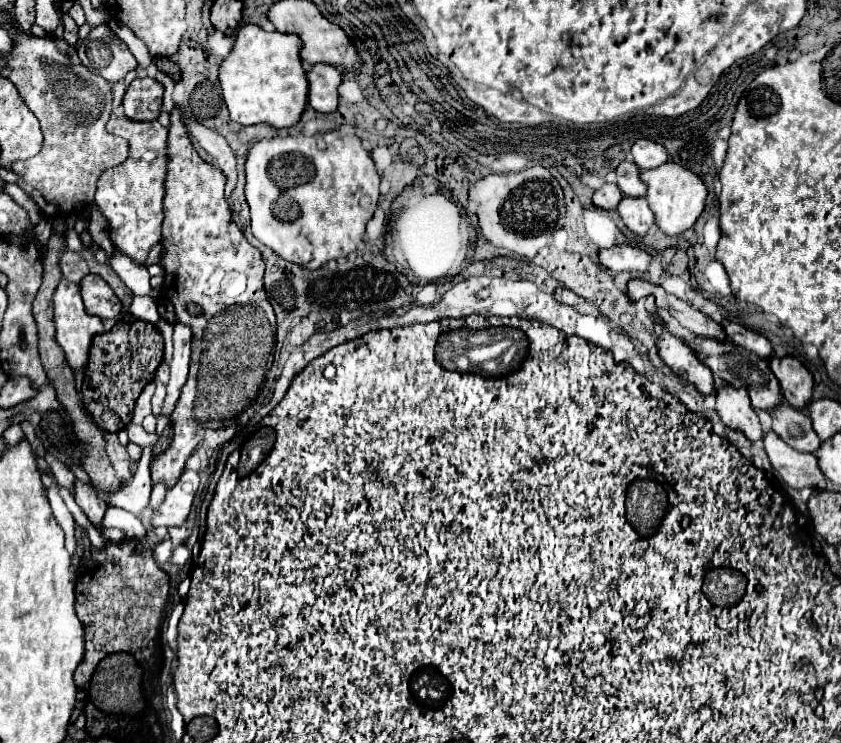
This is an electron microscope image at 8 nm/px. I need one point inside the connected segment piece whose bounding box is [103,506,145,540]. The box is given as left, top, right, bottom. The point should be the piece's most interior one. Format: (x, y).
(117, 517)

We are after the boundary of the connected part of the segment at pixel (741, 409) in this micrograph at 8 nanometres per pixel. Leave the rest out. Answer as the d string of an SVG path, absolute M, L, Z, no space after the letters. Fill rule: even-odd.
M721 382L715 388L715 400L715 410L725 426L743 430L751 442L763 438L763 428L759 424L755 410L751 408L749 394L745 390L737 390Z

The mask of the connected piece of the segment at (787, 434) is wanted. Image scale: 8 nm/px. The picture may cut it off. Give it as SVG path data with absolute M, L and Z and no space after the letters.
M783 404L773 410L773 430L795 450L799 452L817 452L821 446L821 440L817 432L813 430L813 424L807 414L801 410Z

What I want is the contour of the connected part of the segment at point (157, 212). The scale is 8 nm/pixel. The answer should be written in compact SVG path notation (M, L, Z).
M111 114L107 132L121 136L129 142L129 156L119 166L105 170L97 182L95 202L103 210L109 222L109 238L127 256L145 262L151 246L161 242L163 222L163 196L165 196L165 174L167 174L167 128L155 122L133 122L127 116Z

